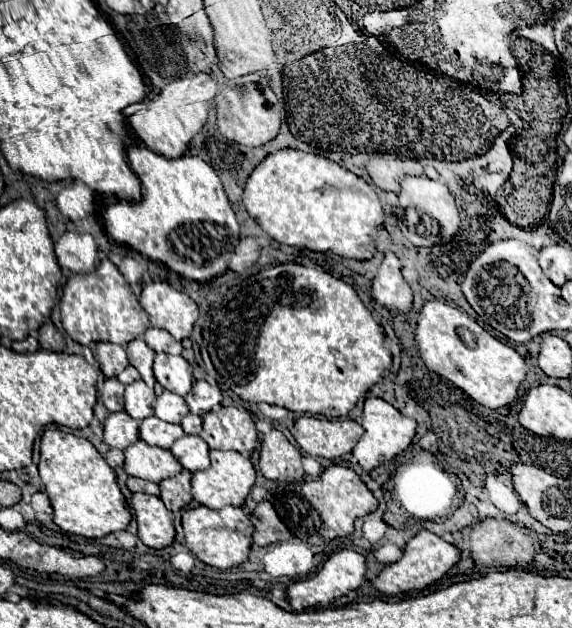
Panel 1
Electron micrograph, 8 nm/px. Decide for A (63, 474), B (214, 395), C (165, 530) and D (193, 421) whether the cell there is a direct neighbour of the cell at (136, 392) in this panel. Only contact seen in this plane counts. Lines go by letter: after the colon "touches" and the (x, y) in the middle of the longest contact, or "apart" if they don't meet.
A: apart
B: apart
C: apart
D: apart

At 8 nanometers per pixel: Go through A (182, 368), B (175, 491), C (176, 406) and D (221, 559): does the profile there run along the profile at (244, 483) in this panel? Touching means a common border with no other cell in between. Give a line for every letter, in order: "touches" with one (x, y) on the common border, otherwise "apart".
A: apart
B: touches (191, 489)
C: apart
D: touches (218, 508)

